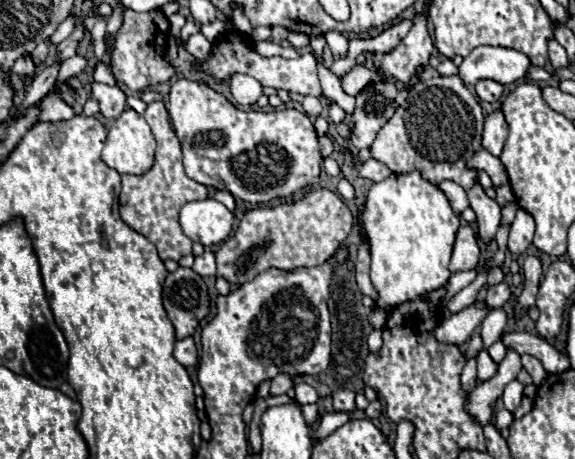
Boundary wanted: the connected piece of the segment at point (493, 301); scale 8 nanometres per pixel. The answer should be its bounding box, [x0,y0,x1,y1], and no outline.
[486,281,510,307]

